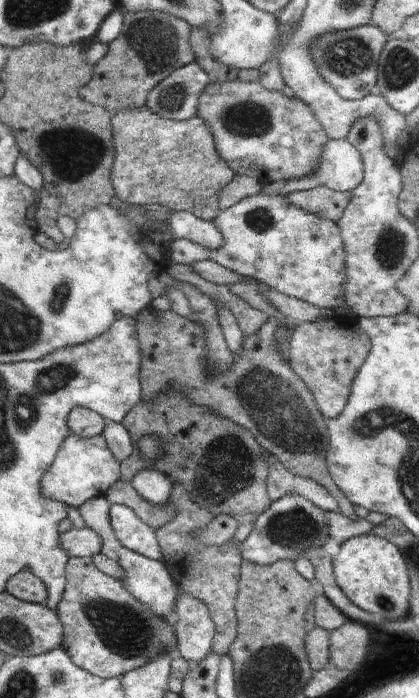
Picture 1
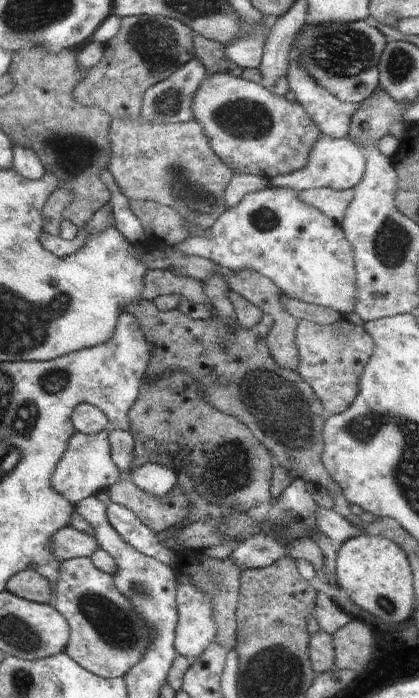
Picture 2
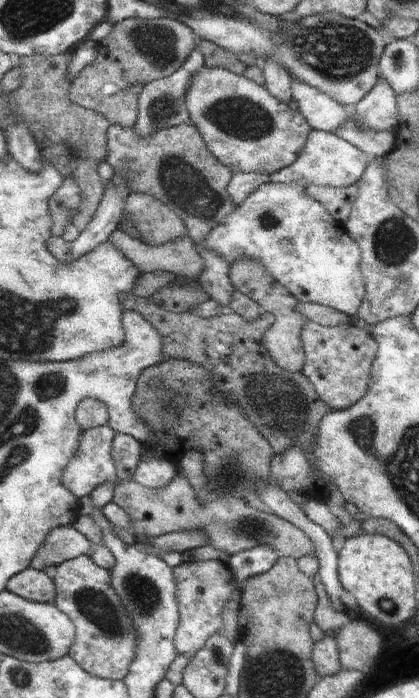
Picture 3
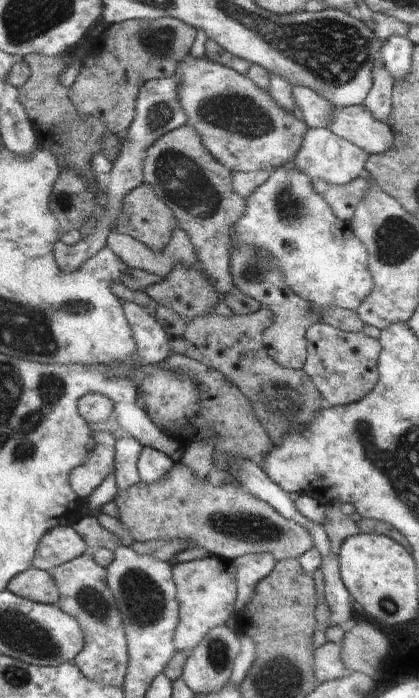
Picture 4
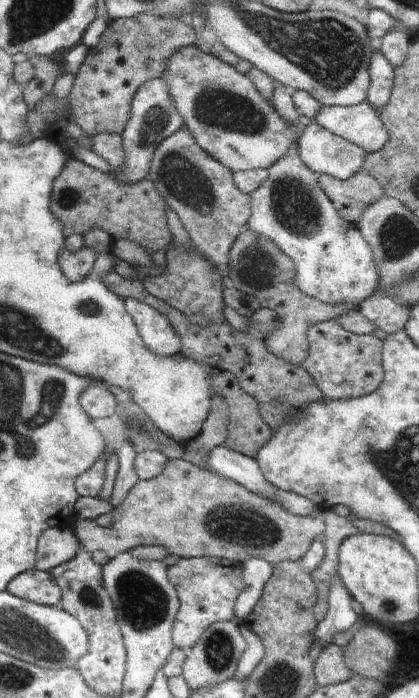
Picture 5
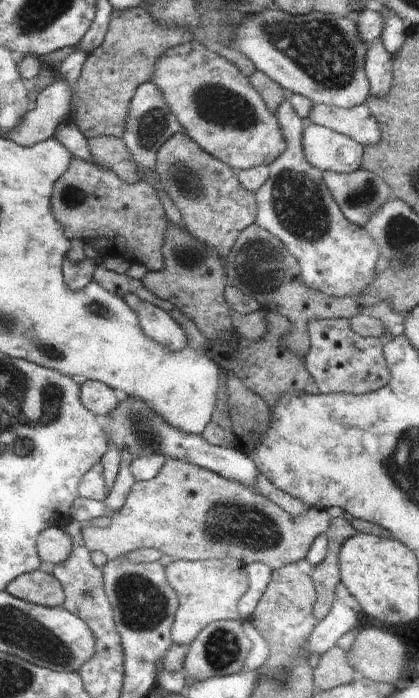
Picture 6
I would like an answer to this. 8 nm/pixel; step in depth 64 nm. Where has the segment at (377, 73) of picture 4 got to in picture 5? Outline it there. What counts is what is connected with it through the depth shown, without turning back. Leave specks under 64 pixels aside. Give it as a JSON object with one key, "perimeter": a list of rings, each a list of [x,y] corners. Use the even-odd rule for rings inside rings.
{"perimeter":[[[376,51],[372,52],[368,73],[371,84],[366,102],[374,111],[377,111],[390,102],[394,69],[388,64],[388,60],[385,60],[384,56],[380,54],[380,51]]]}

